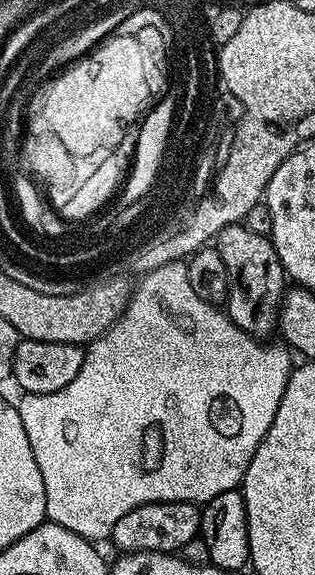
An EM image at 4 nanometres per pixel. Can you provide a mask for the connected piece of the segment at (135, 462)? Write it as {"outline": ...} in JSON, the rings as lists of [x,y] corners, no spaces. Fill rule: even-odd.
{"outline":[[[177,262],[155,268],[141,280],[144,281],[140,288],[138,284],[133,291],[124,315],[85,351],[82,370],[78,370],[70,386],[54,390],[54,394],[28,394],[23,397],[20,417],[30,438],[30,450],[34,450],[34,462],[38,462],[38,470],[42,470],[42,482],[46,486],[47,519],[93,542],[100,542],[103,536],[104,539],[111,537],[112,525],[120,523],[123,516],[143,504],[158,500],[185,500],[204,506],[218,494],[237,491],[243,485],[244,475],[278,414],[294,367],[293,353],[287,347],[279,343],[261,342],[253,333],[244,332],[233,320],[229,320],[223,311],[202,302],[202,298],[194,294],[194,286],[190,286],[187,263]]]}

